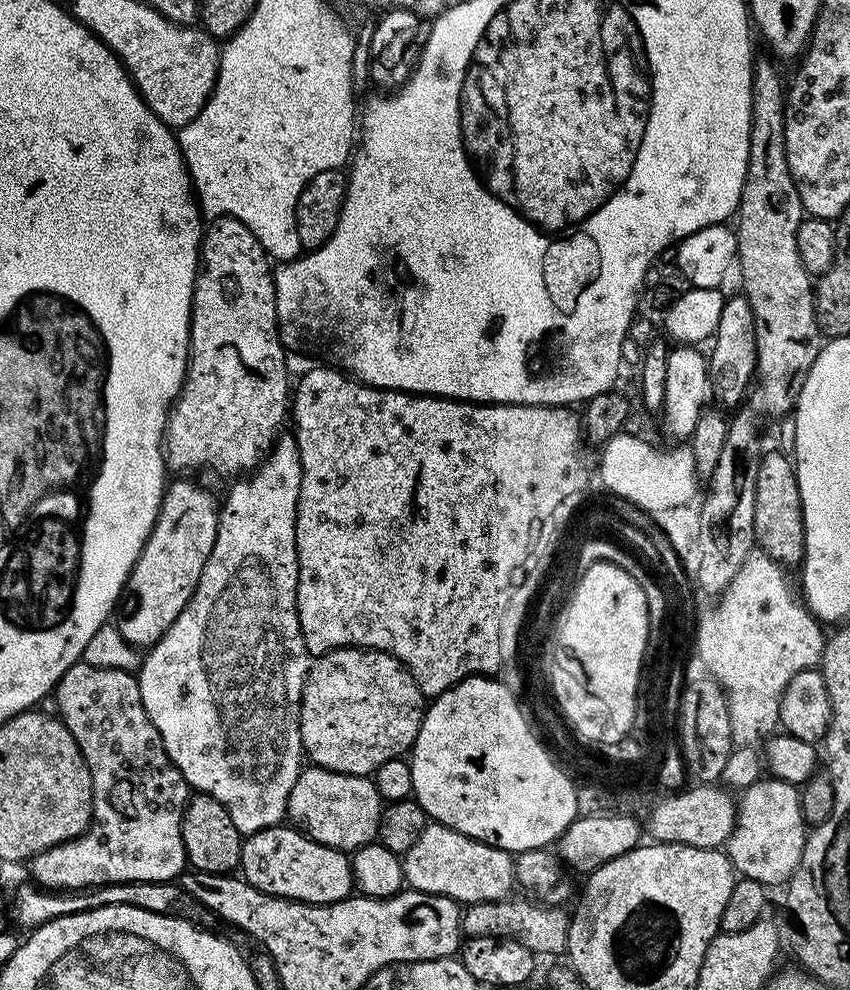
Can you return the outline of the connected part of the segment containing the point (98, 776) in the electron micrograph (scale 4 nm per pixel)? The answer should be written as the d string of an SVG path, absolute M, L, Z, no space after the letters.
M78 662L62 674L54 689L58 719L74 734L92 779L92 823L82 835L33 856L31 879L53 892L101 888L104 884L175 881L188 864L183 844L183 812L190 789L162 746L162 738L142 706L140 681L131 671L102 669Z

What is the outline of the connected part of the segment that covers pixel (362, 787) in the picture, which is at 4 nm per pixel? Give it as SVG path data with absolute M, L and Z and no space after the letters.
M308 766L294 782L294 790L290 790L287 819L319 844L352 854L377 839L381 811L382 799L369 777Z

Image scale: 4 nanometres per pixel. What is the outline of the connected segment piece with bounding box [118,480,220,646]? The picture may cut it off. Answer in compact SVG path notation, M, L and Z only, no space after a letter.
M176 480L173 484L171 481L165 487L154 526L124 583L118 604L118 627L128 644L157 644L166 630L174 626L178 614L182 614L186 602L190 602L198 578L202 578L206 558L210 558L214 538L218 538L219 521L220 504L212 497L210 489L192 480Z

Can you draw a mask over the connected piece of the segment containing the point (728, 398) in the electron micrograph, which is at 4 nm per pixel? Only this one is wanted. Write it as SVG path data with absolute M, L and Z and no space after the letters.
M743 294L729 295L722 306L722 318L718 318L718 330L711 341L712 353L707 353L708 382L710 392L724 404L739 405L747 397L756 370L756 327L754 314Z

